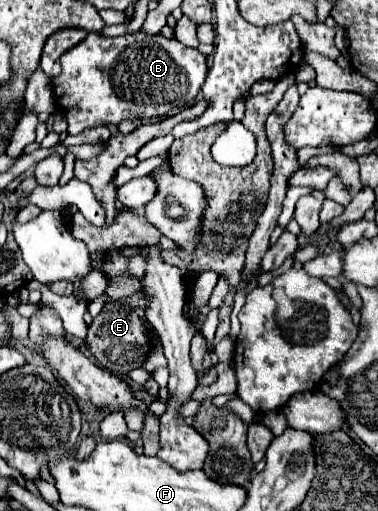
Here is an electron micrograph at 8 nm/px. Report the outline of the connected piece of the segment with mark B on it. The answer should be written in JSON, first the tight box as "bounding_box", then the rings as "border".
{"bounding_box":[52,32,206,134],"border":[[[96,32],[88,34],[76,48],[68,50],[62,58],[62,74],[52,80],[56,106],[68,118],[68,134],[80,134],[86,128],[104,126],[104,124],[118,124],[126,118],[166,118],[174,112],[190,108],[202,90],[206,78],[206,58],[178,40],[168,40],[160,34],[148,36],[144,32],[124,34],[118,38],[104,38]]]}

